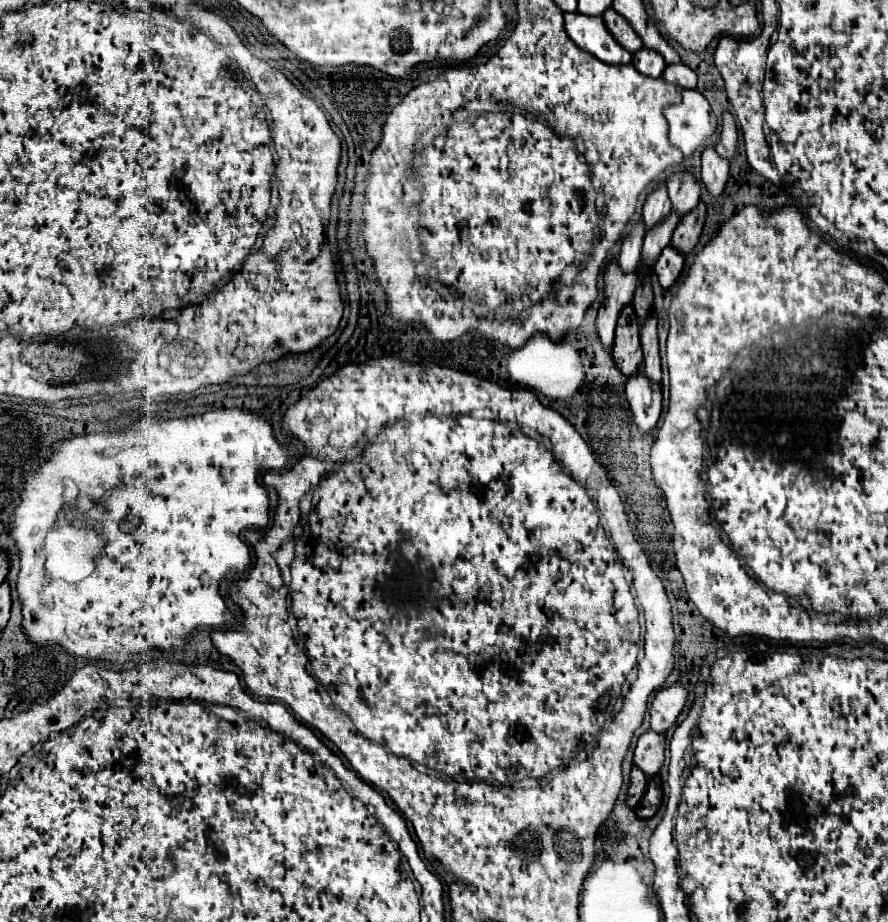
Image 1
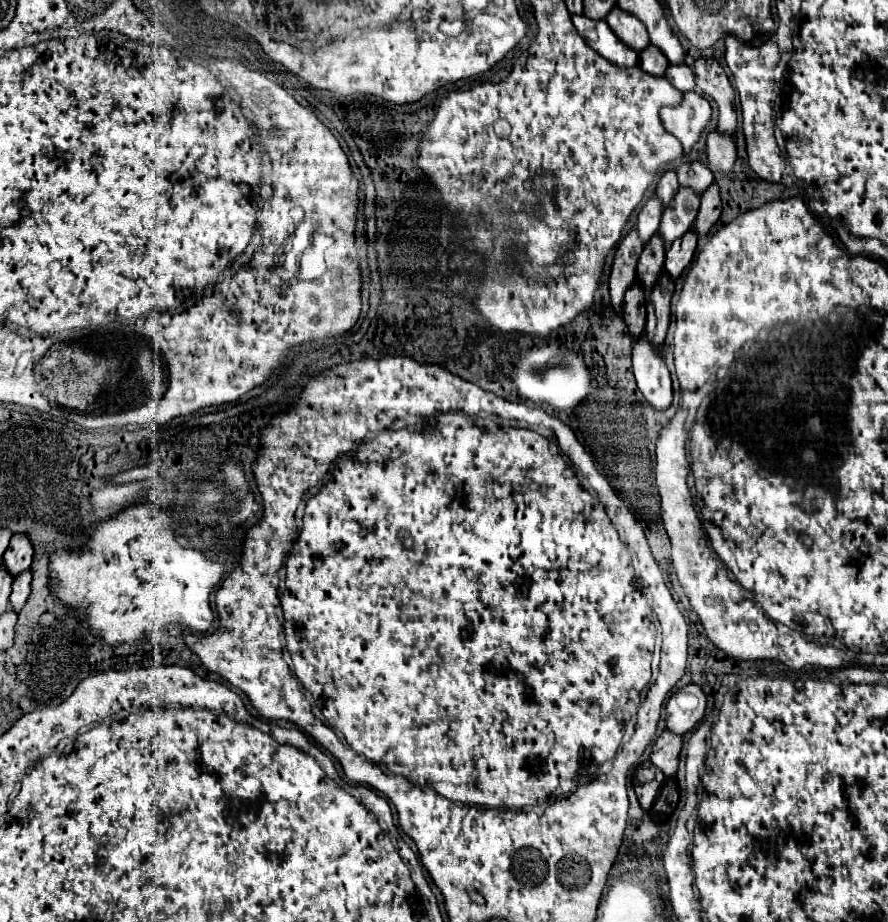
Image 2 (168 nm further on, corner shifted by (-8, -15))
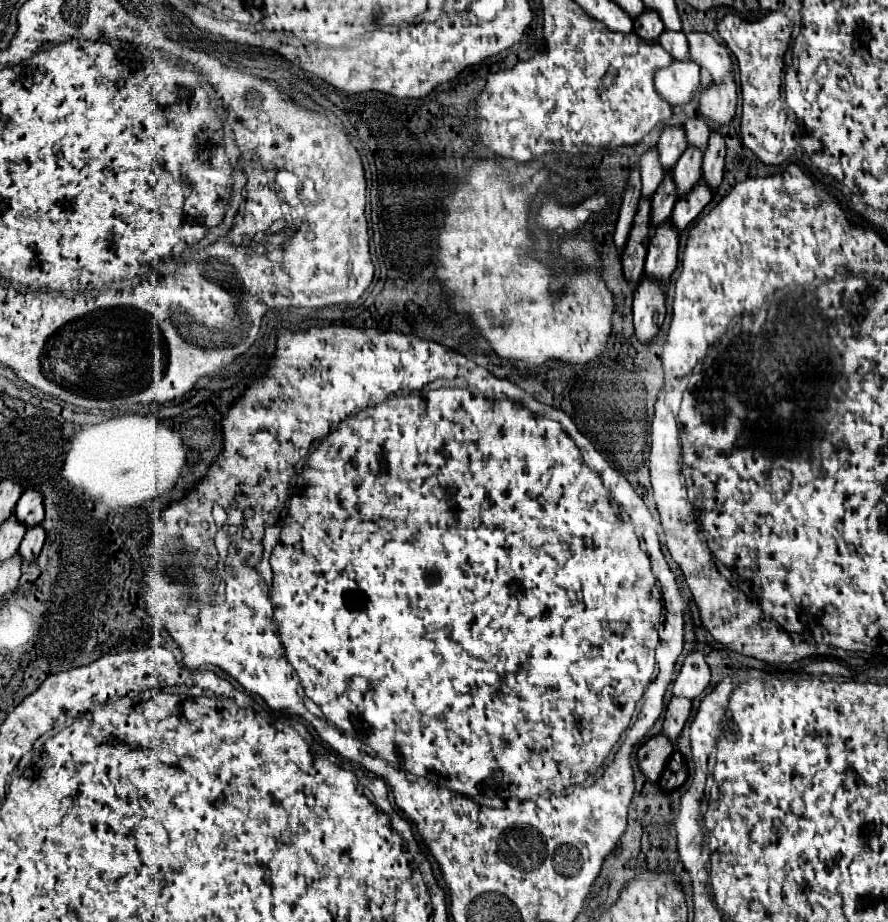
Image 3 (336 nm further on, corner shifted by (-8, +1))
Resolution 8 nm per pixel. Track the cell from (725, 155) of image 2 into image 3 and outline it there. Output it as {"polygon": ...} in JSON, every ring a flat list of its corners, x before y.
{"polygon":[[725,76,721,84,713,82,709,88,705,88,701,92,699,104,701,104,701,114,713,120,715,124,723,126,731,122,737,108,737,86,733,76]]}

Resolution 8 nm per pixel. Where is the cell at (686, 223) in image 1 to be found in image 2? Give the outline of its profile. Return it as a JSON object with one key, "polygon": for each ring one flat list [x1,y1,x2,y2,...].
{"polygon":[[711,184,709,190,703,192,701,196,701,208,699,208,699,214,695,218,695,224,693,224,693,232,703,238,707,236,707,232,711,230,711,226,719,220,719,214,721,214,721,198,719,198,719,188,715,184]]}

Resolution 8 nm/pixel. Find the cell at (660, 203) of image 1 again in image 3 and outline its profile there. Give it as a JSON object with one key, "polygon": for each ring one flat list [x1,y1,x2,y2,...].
{"polygon":[[665,126,657,142,657,148,659,148,659,158,661,158,663,168,671,170,673,164,683,154,683,150,687,148,683,126]]}

